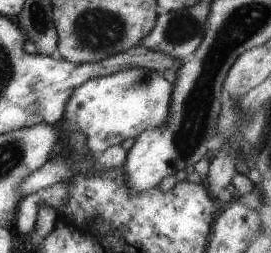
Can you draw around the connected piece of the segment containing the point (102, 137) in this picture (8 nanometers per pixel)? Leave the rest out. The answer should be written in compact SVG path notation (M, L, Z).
M136 67L125 68L124 70L119 70L115 73L103 77L88 79L86 80L86 82L83 82L80 86L77 86L76 90L74 90L74 92L68 97L68 102L65 104L62 116L62 119L65 120L65 123L62 128L57 128L61 130L67 130L67 140L70 138L69 132L72 132L72 130L79 130L80 132L83 132L84 134L86 134L86 146L88 148L88 152L102 153L102 151L105 148L108 148L108 146L112 146L113 144L120 144L125 138L136 138L144 129L148 129L150 127L154 128L162 124L164 122L164 119L166 118L166 115L168 114L168 107L172 89L173 84L168 83L168 81L166 81L164 77L159 77L155 71L148 71L146 69Z

